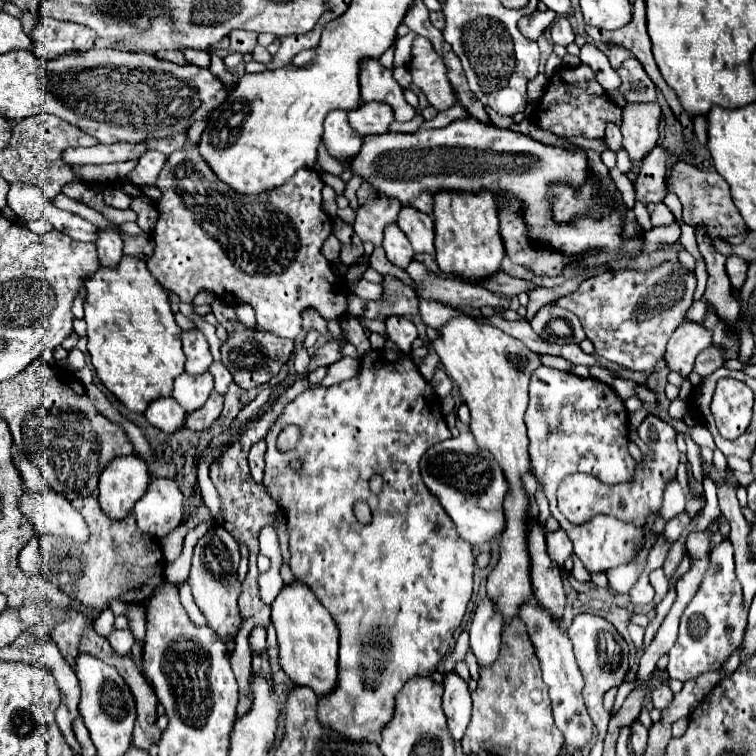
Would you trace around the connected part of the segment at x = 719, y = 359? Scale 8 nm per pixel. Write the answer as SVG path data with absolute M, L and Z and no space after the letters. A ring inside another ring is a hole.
M708 348L708 350L704 350L704 352L698 354L696 364L694 364L694 372L700 374L700 376L708 376L716 368L720 368L724 362L726 362L726 358L724 358L724 354L720 354L720 350Z

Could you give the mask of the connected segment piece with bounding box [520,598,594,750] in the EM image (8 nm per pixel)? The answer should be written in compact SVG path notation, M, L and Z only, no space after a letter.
M532 598L520 608L520 618L528 626L528 634L536 646L536 656L542 664L542 676L544 682L550 688L550 700L552 700L552 714L556 728L564 734L564 744L572 748L584 748L594 738L594 722L590 720L584 700L582 700L582 674L576 666L574 654L572 654L572 642L566 634L566 630L560 628L560 624L538 606L538 602Z

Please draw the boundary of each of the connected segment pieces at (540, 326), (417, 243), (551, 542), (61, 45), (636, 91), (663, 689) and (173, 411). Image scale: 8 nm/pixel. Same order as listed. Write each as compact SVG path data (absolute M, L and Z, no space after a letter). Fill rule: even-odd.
M554 302L542 306L538 310L538 314L532 318L530 326L540 338L560 344L560 346L562 344L580 344L586 338L576 314L556 306Z
M404 206L398 216L398 226L408 236L416 254L434 254L434 220L428 214Z
M564 530L558 532L546 532L546 546L548 546L548 556L562 568L566 558L572 554L572 542L568 540Z
M38 18L32 32L34 54L40 58L56 58L66 52L86 52L94 46L96 32L74 22L58 22L56 18Z
M630 56L618 68L620 74L620 94L628 102L656 102L656 86L644 72L638 58Z
M662 684L662 686L656 686L656 688L652 688L650 696L652 696L652 704L654 704L654 708L658 708L658 710L664 710L664 708L666 708L666 706L672 702L672 698L674 698L674 692L670 690L670 686L668 686L668 684Z
M164 396L164 398L152 400L148 404L148 410L144 412L144 416L152 426L170 434L184 426L186 412L178 406L178 402L172 396Z

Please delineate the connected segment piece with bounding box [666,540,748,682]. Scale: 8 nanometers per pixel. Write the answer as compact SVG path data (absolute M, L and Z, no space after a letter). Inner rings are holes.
M730 540L720 542L712 550L712 564L706 572L700 590L686 606L682 620L680 620L680 634L672 650L668 652L668 674L670 678L676 678L680 682L686 682L690 678L696 678L698 674L706 670L720 668L724 660L734 652L734 648L742 642L742 634L746 628L746 616L748 612L742 608L742 588L734 574L734 554ZM714 566L720 566L720 572L714 572ZM726 628L732 628L732 634L726 634Z

